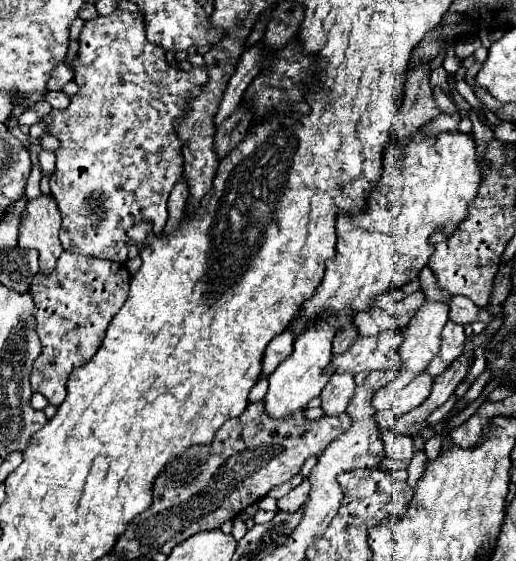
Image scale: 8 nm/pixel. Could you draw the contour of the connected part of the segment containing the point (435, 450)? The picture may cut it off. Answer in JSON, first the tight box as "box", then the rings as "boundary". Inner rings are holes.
{"box":[425,434,443,459],"boundary":[[[435,434],[435,437],[431,437],[427,443],[425,443],[425,455],[427,459],[433,459],[441,453],[441,445],[443,445],[443,437]]]}

